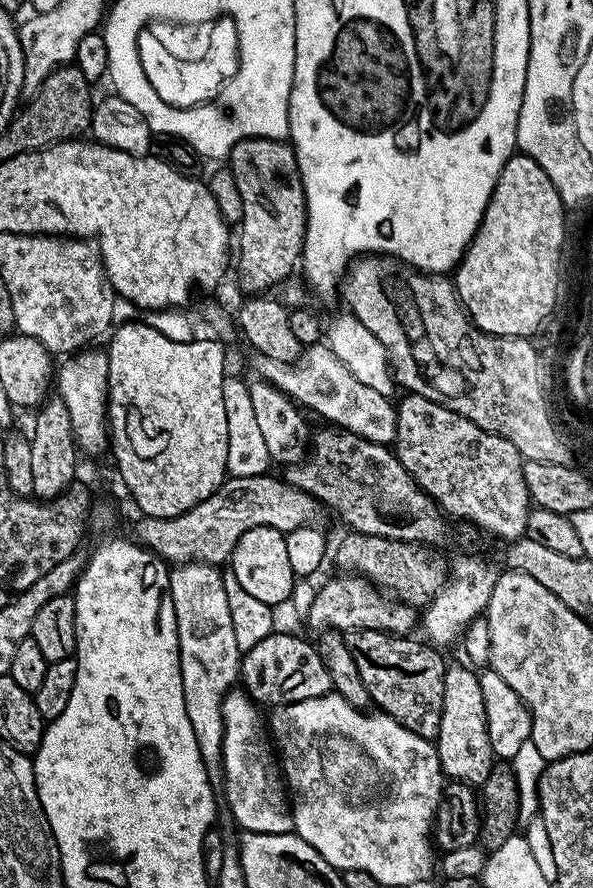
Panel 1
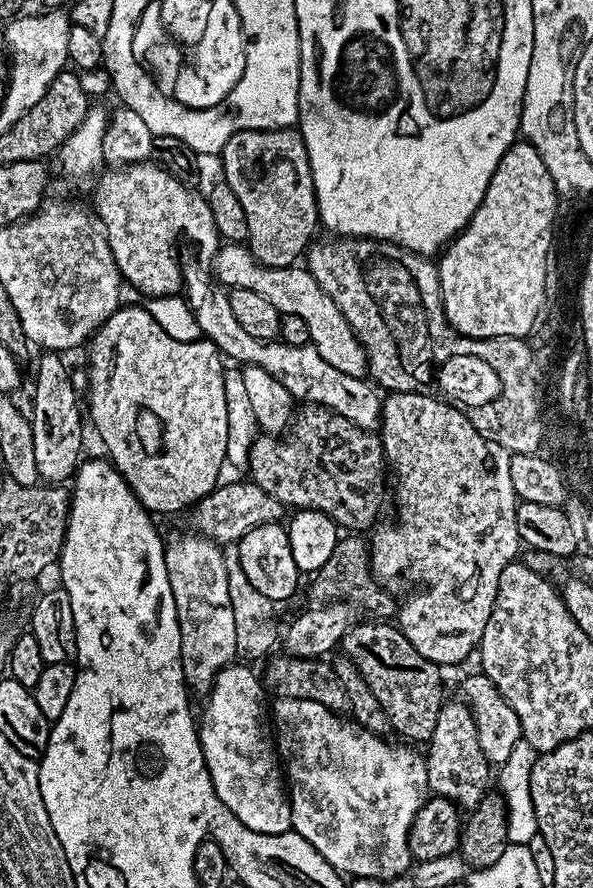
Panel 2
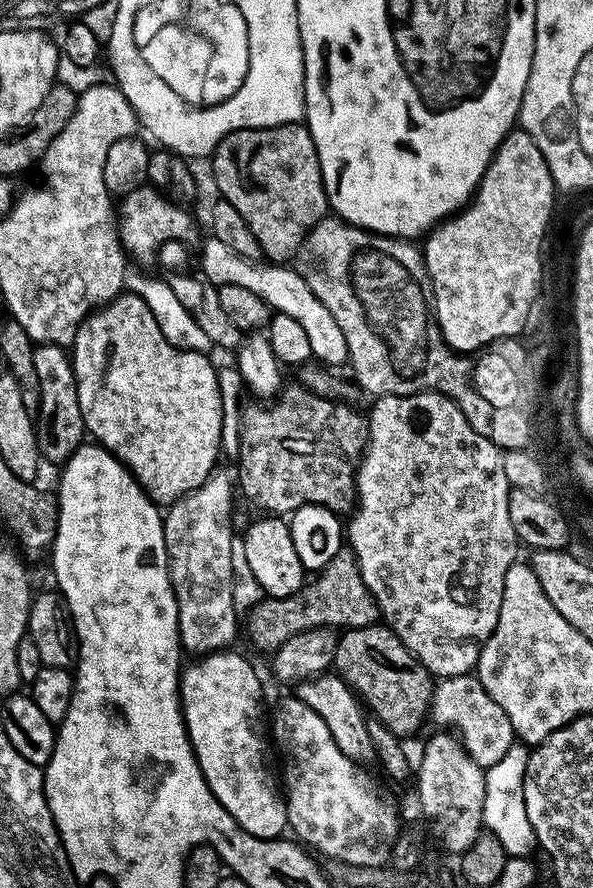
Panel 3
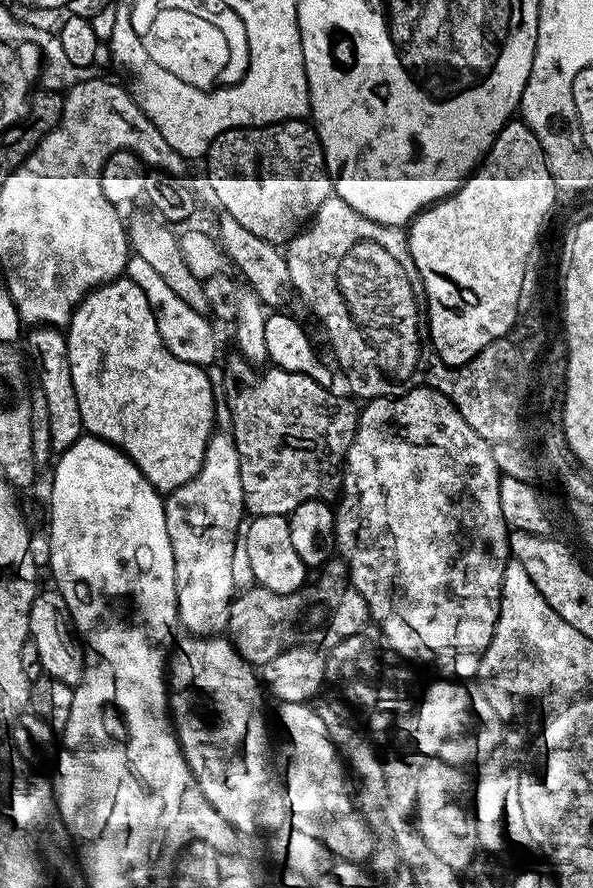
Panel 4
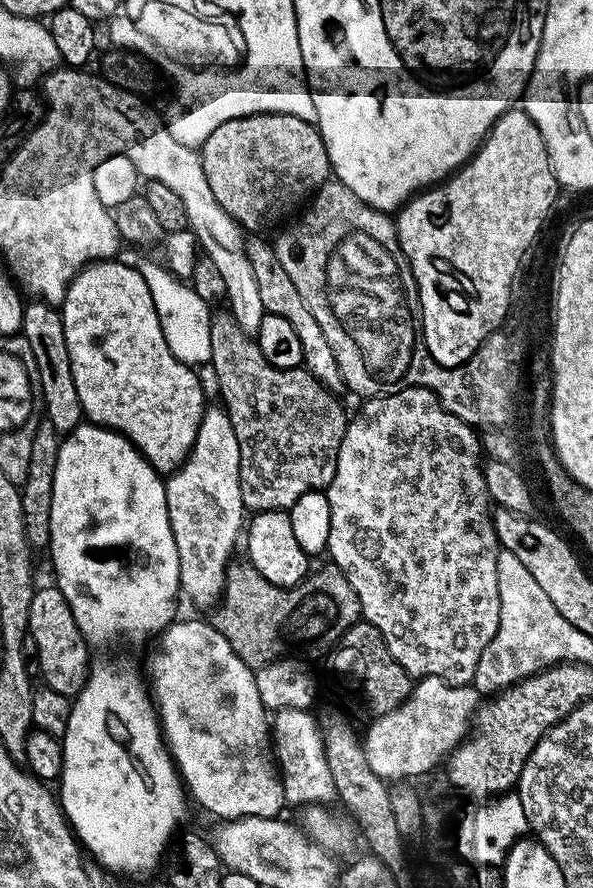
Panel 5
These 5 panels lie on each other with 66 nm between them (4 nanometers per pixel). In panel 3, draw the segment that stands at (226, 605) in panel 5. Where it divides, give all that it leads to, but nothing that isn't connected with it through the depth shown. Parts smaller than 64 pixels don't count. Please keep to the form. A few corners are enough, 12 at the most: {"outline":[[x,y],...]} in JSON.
{"outline":[[342,546],[294,594],[248,616],[254,647],[271,654],[311,628],[364,628],[368,599]]}

